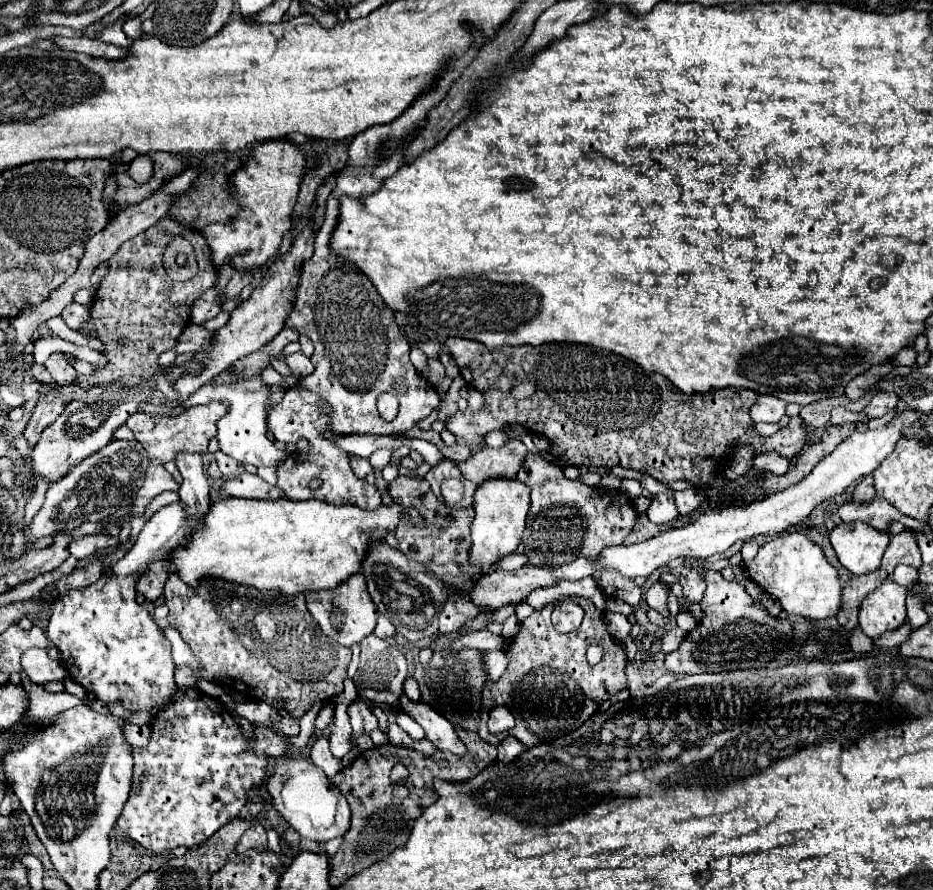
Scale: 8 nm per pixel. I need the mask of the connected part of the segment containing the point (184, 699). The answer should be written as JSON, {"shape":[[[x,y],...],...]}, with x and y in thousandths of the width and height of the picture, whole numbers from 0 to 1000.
{"shape":[[[189,563],[184,567],[167,574],[161,585],[152,592],[144,615],[135,621],[131,630],[126,630],[111,651],[107,648],[96,660],[75,664],[62,678],[56,680],[56,693],[49,707],[51,718],[64,731],[64,745],[73,754],[73,758],[86,767],[94,779],[114,792],[129,790],[135,797],[150,797],[163,801],[161,815],[161,835],[156,839],[141,839],[144,851],[144,871],[141,887],[137,900],[133,902],[133,911],[124,925],[139,943],[150,947],[154,954],[165,958],[184,956],[193,949],[199,954],[217,949],[223,940],[227,940],[236,929],[255,918],[257,909],[266,900],[266,889],[281,880],[285,873],[285,851],[309,846],[309,837],[302,826],[292,821],[289,817],[274,817],[274,837],[266,837],[262,826],[247,803],[247,799],[221,779],[204,772],[193,774],[186,765],[186,743],[182,738],[182,720],[176,716],[174,704],[163,696],[163,691],[146,678],[144,655],[156,642],[161,630],[174,628],[199,601],[204,576],[199,567]]]}

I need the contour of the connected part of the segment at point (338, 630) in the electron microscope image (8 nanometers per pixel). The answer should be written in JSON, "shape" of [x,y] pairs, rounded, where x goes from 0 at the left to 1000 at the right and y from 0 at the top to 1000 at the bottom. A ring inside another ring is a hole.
{"shape":[[[388,644],[377,646],[373,653],[364,655],[362,660],[354,662],[354,664],[330,664],[328,678],[330,678],[330,687],[343,702],[345,711],[349,716],[360,718],[360,722],[364,722],[369,727],[386,722],[386,718],[397,713],[403,704],[405,687],[401,687],[401,678],[392,664],[392,651]]]}

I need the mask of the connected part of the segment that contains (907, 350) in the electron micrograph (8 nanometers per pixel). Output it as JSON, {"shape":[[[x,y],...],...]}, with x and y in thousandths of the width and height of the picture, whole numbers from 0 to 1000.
{"shape":[[[973,388],[973,390],[969,390],[960,401],[958,401],[958,408],[960,410],[980,410],[982,408],[982,392],[980,392],[980,388]]]}

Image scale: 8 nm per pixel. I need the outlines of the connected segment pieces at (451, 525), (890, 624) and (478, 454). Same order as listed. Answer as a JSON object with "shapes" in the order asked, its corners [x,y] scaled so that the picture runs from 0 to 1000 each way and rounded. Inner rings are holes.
{"shapes":[[[[424,536],[416,545],[416,554],[424,567],[433,574],[446,572],[452,585],[444,585],[437,576],[431,579],[422,601],[427,606],[429,619],[439,628],[448,630],[459,637],[469,651],[476,655],[502,664],[508,657],[508,648],[512,651],[512,642],[502,635],[502,619],[504,619],[504,588],[508,583],[508,570],[487,572],[474,565],[461,549],[457,538],[442,538],[442,536]]],[[[950,651],[943,660],[930,666],[922,678],[922,704],[932,716],[939,718],[947,709],[962,707],[971,696],[971,662]]],[[[549,493],[536,504],[512,504],[499,518],[493,518],[489,522],[499,540],[517,545],[523,538],[553,538],[553,531],[564,511],[564,500],[557,493]]]]}

